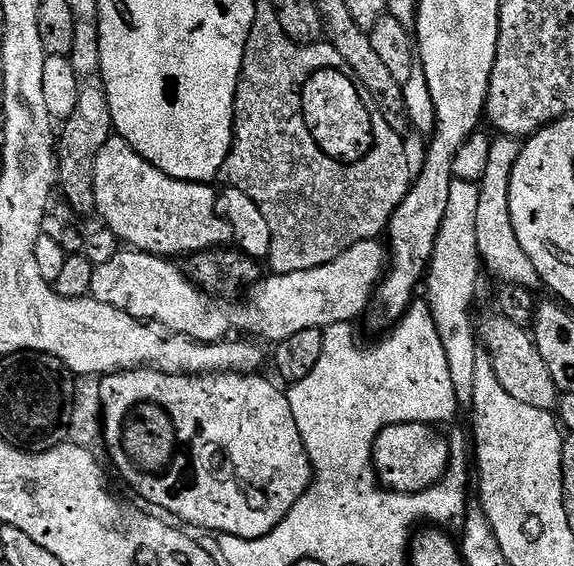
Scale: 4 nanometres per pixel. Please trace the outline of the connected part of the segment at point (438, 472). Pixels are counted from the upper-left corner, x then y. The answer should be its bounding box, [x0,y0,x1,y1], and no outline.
[373,423,449,495]

